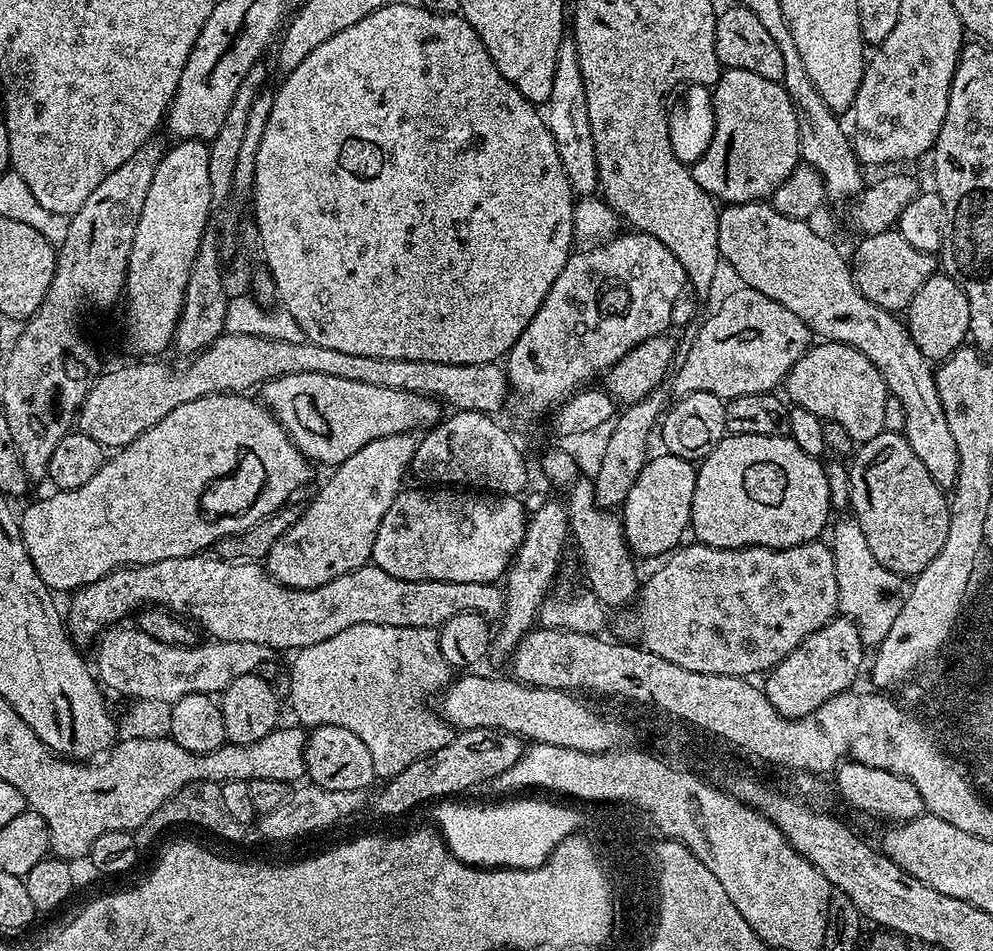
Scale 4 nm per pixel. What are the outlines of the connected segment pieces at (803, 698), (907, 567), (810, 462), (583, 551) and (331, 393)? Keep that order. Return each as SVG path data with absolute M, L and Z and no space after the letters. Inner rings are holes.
M837 614L820 629L814 630L778 666L763 677L762 687L770 706L791 720L802 718L840 692L849 691L864 664L866 647L855 621Z
M885 430L874 438L863 441L855 449L851 460L852 464L850 463L848 468L852 491L850 508L862 528L862 533L866 536L871 553L882 566L896 572L901 578L915 578L926 570L926 566L930 566L930 562L934 561L935 556L943 549L943 543L946 542L951 514L950 500L945 489L940 488L938 482L934 482L934 478L930 478L930 470L922 466L918 454L914 454L910 442L899 431Z
M742 434L734 436L725 435L722 442L718 442L718 446L714 446L714 450L710 450L710 454L699 461L696 470L696 481L694 482L694 502L692 503L692 523L690 532L699 543L706 546L714 546L715 548L789 548L790 546L798 546L799 544L809 544L811 540L820 540L829 527L828 512L833 511L832 499L830 498L830 486L828 485L828 473L825 465L819 459L810 454L806 454L806 450L800 449L792 439L788 436L759 436L758 434Z
M574 490L566 500L569 533L580 550L582 568L587 587L605 607L618 608L629 605L639 593L640 577L634 558L624 538L623 519L614 512L608 513L597 505L589 490Z
M286 374L282 378L267 380L262 385L263 392L263 403L286 429L302 455L317 465L341 464L350 458L350 454L358 454L362 446L378 438L390 438L392 434L403 432L412 434L417 431L415 428L427 430L442 416L441 405L433 397L410 394L406 390L390 390L386 386L366 386L366 382L350 382L350 378L334 378L330 374Z

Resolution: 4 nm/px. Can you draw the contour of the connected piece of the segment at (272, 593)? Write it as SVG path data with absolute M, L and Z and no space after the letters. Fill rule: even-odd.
M215 554L166 558L153 564L114 568L98 582L75 589L70 599L72 601L68 604L68 612L66 608L66 627L73 641L80 646L88 643L91 645L105 630L127 621L124 619L128 615L132 616L145 606L159 606L180 618L197 620L200 623L199 631L208 632L204 634L211 639L264 643L275 650L281 648L299 650L306 646L314 646L318 642L326 642L326 638L334 638L334 634L342 634L342 630L350 630L350 626L359 624L439 629L441 624L454 618L454 614L477 612L485 618L499 618L504 615L504 593L499 583L394 578L394 574L386 574L386 570L369 562L358 570L342 574L342 578L334 578L334 582L326 582L317 588L287 588L271 576L267 567L259 563L222 560Z

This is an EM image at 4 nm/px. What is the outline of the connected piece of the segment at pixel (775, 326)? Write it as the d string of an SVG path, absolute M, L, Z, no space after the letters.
M736 286L697 330L680 370L677 374L675 371L672 388L677 397L705 392L725 402L742 394L772 392L788 379L790 370L813 340L813 333L798 314L790 314L786 306L774 302L774 298L766 298L758 290Z

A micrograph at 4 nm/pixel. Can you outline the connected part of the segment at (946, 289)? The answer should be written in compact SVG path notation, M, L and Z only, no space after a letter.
M933 274L926 286L922 286L922 290L918 290L918 294L914 294L914 298L908 304L906 323L909 334L925 358L929 362L943 362L954 355L969 339L970 306L966 294L952 277Z

